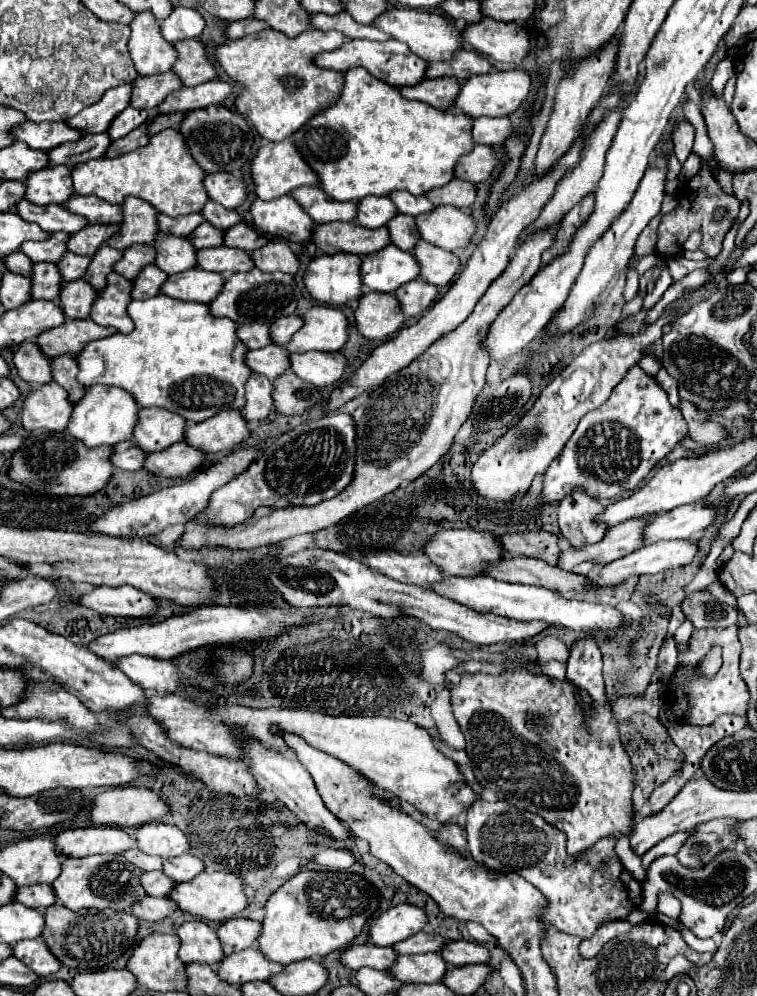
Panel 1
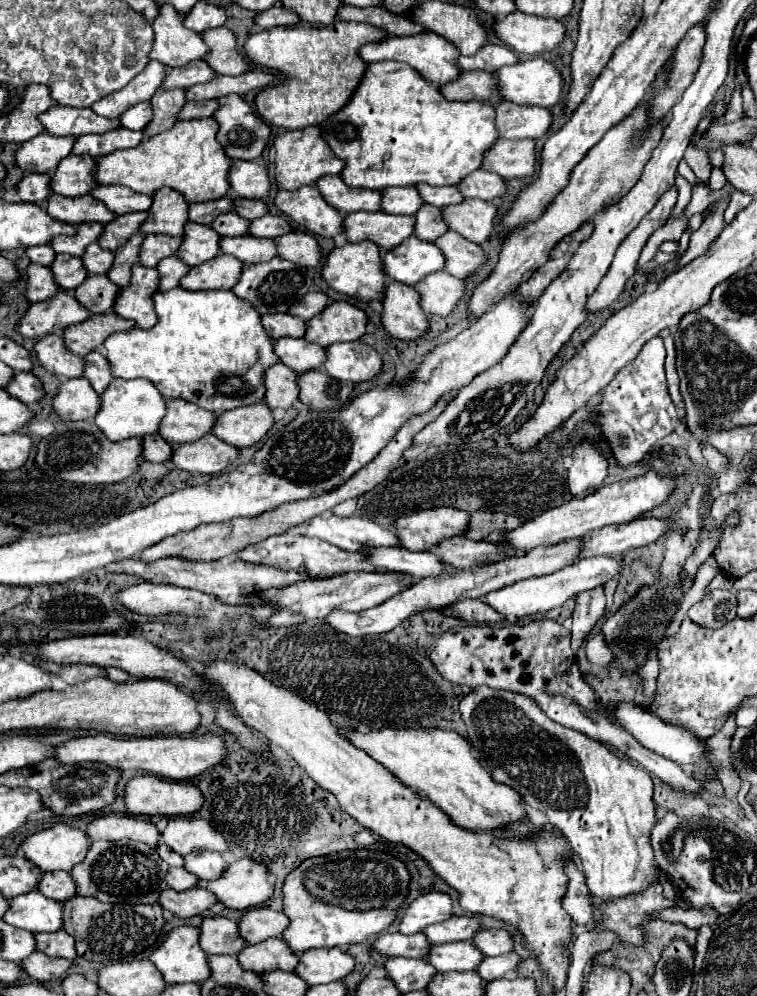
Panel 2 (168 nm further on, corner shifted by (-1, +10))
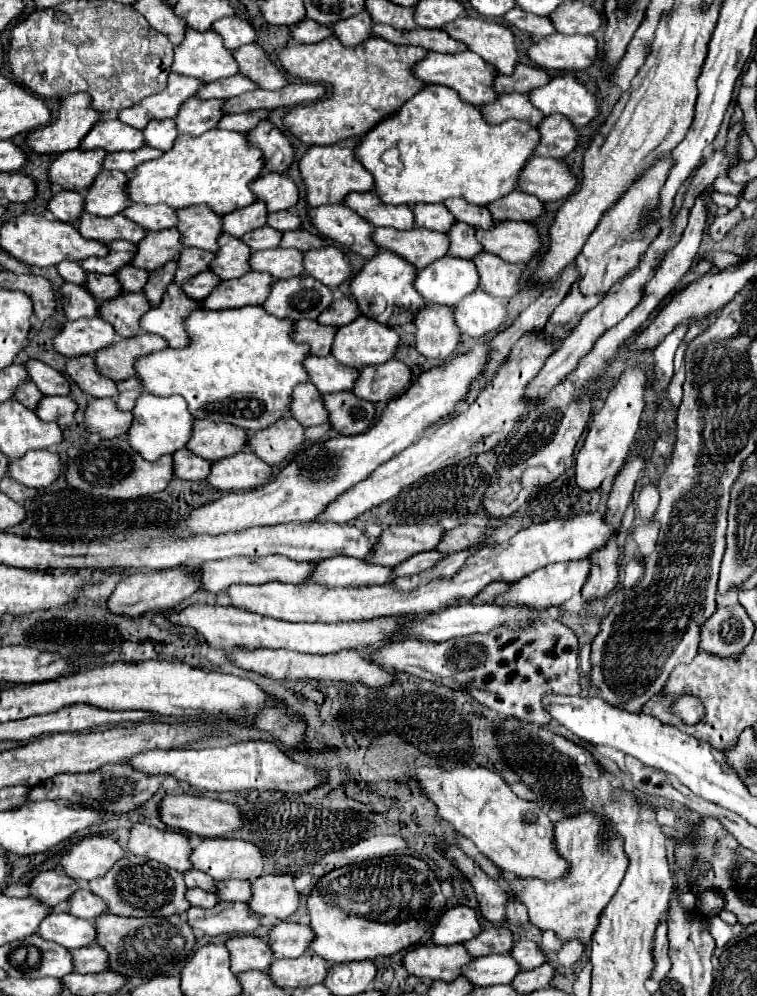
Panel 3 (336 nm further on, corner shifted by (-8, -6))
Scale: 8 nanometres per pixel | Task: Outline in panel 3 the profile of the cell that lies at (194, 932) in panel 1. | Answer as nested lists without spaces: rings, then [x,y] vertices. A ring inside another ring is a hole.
[[[252,934],[230,936],[226,948],[230,954],[230,970],[234,974],[248,970],[266,970],[274,960],[268,942]]]

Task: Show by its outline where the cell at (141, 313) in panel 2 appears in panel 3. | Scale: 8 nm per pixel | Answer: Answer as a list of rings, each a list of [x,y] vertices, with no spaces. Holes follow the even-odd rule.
[[[170,284],[162,296],[158,306],[152,306],[146,316],[142,316],[140,328],[144,332],[152,332],[162,336],[170,348],[182,348],[188,344],[188,336],[184,332],[184,316],[198,308],[198,302],[190,300],[178,284]]]

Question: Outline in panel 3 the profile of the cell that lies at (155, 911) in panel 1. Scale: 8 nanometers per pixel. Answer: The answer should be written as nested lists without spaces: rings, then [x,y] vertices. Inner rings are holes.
[[[218,902],[210,910],[190,906],[186,916],[190,928],[202,930],[208,936],[250,934],[260,926],[258,916],[254,916],[244,902]]]

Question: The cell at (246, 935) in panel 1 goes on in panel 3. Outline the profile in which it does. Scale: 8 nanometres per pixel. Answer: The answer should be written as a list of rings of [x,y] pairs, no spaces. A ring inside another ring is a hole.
[[[280,922],[268,932],[270,948],[274,958],[298,958],[302,956],[312,940],[310,926],[294,924],[294,922]]]

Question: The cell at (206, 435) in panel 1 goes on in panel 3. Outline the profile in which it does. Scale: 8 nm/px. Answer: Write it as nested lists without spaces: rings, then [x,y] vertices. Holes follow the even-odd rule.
[[[292,416],[276,420],[272,426],[258,430],[250,436],[246,446],[266,464],[280,464],[288,454],[292,454],[304,442],[304,426]]]

